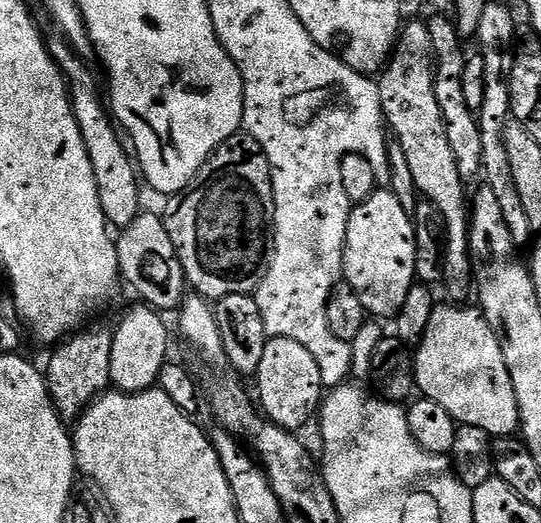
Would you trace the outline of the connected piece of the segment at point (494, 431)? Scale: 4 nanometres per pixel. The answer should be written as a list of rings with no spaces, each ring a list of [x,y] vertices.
[[[458,303],[435,304],[432,319],[428,319],[428,331],[424,331],[422,340],[413,350],[414,383],[422,397],[432,399],[452,415],[459,425],[480,427],[492,439],[513,437],[520,429],[520,411],[516,403],[516,391],[512,387],[512,375],[504,363],[504,351],[500,339],[492,331],[481,309],[471,307],[462,309]]]

